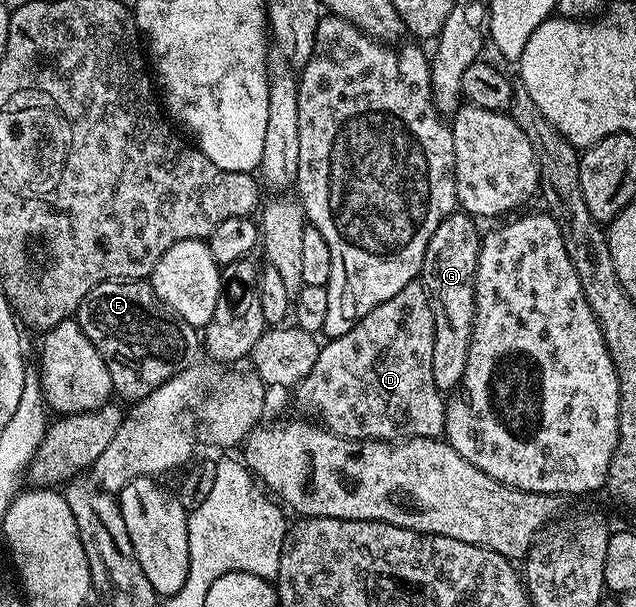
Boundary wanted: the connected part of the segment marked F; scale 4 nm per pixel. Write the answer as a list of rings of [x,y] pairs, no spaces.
[[[125,279],[122,281],[104,281],[100,285],[93,286],[76,309],[74,319],[82,327],[86,339],[94,343],[94,347],[102,355],[106,367],[110,371],[112,388],[117,394],[135,403],[150,395],[162,383],[169,381],[174,375],[178,375],[184,369],[189,368],[202,349],[201,334],[186,319],[182,319],[173,309],[166,307],[158,295],[154,295],[151,284],[144,279]]]

